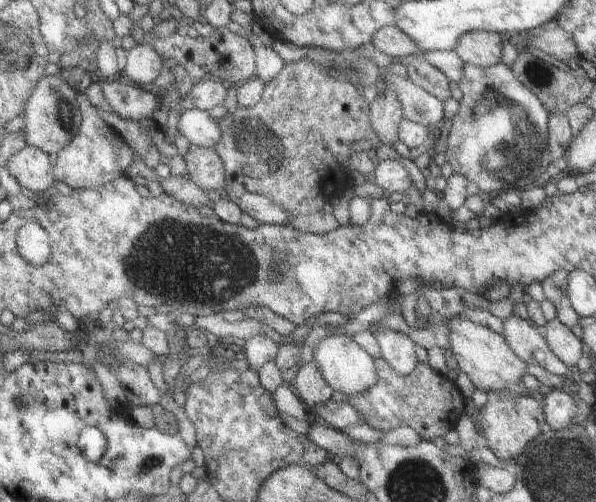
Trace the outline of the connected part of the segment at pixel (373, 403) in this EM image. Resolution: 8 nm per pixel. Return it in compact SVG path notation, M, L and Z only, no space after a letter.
M374 358L378 380L363 393L348 397L348 402L362 415L367 425L385 433L400 434L402 428L411 427L421 440L443 437L454 429L465 409L465 397L457 385L445 374L436 372L429 363L420 363L411 373L398 374L383 358Z

